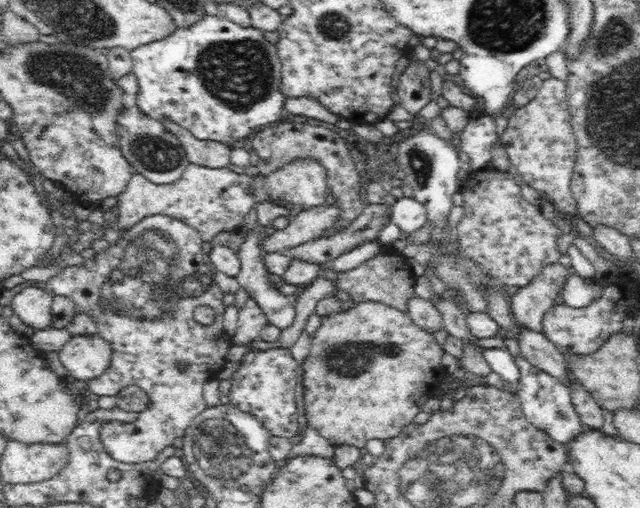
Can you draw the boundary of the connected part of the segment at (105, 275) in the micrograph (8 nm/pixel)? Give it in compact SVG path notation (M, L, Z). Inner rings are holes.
M157 214L145 216L145 218L141 218L137 224L133 224L131 228L121 231L120 238L117 238L116 242L111 242L108 248L94 252L91 256L84 258L83 264L65 267L60 274L53 276L53 278L47 282L46 289L49 290L52 295L67 297L67 299L70 299L75 304L77 313L81 312L87 314L93 322L95 322L97 333L103 338L103 341L108 343L108 347L112 349L112 359L109 368L107 368L101 376L87 380L87 388L99 396L114 397L125 387L141 387L149 395L150 400L153 400L153 402L157 404L157 420L159 420L159 424L143 424L143 412L138 413L139 417L133 422L113 420L101 424L101 428L99 428L99 439L103 444L103 449L105 449L111 458L119 462L132 465L149 463L150 460L155 459L155 456L157 456L160 450L163 450L166 446L172 446L173 440L175 440L177 436L183 436L185 430L191 426L193 418L208 408L203 399L203 384L205 384L207 380L215 378L216 374L222 370L224 363L227 361L226 355L232 343L223 329L224 314L226 312L222 300L224 294L214 285L214 275L218 270L212 263L206 263L203 257L206 250L203 246L204 239L192 226L165 215ZM200 306L208 306L215 311L215 320L211 325L201 326L193 320L193 312L195 312L195 308Z

